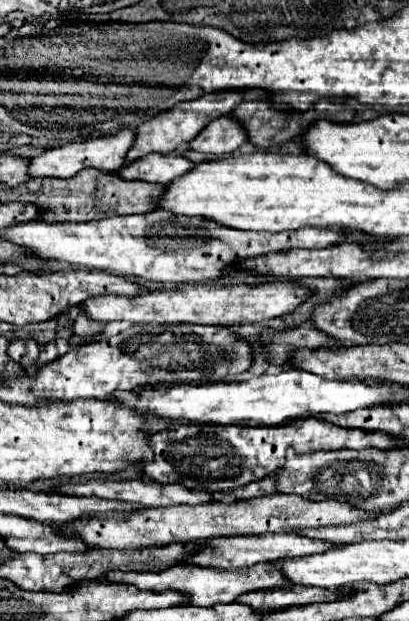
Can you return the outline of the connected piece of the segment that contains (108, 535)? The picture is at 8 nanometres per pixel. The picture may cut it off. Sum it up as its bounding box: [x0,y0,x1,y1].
[61,495,383,549]

